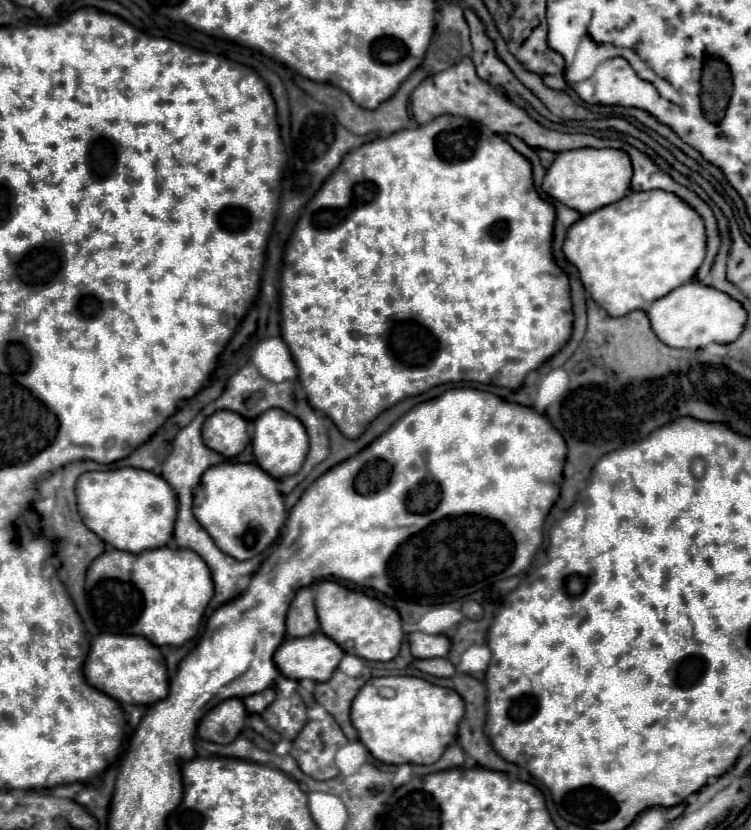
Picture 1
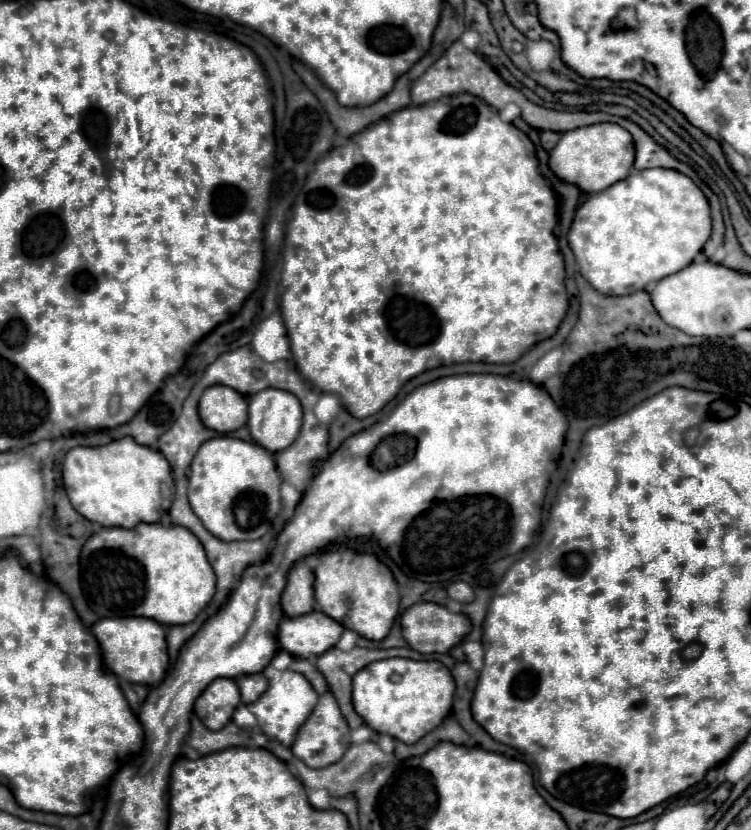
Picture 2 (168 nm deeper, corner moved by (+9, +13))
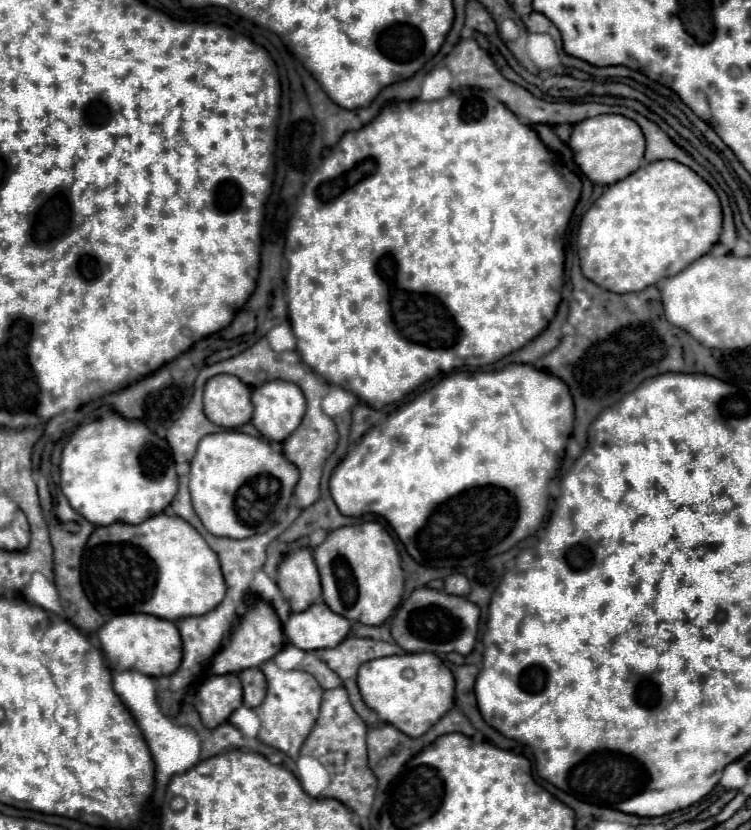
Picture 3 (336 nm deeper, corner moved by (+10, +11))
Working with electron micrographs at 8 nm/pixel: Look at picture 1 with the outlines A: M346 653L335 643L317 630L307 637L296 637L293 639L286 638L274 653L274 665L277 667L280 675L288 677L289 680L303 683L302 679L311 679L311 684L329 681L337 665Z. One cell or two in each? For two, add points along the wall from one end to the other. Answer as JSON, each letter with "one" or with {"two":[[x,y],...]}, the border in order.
{"A":"one"}

